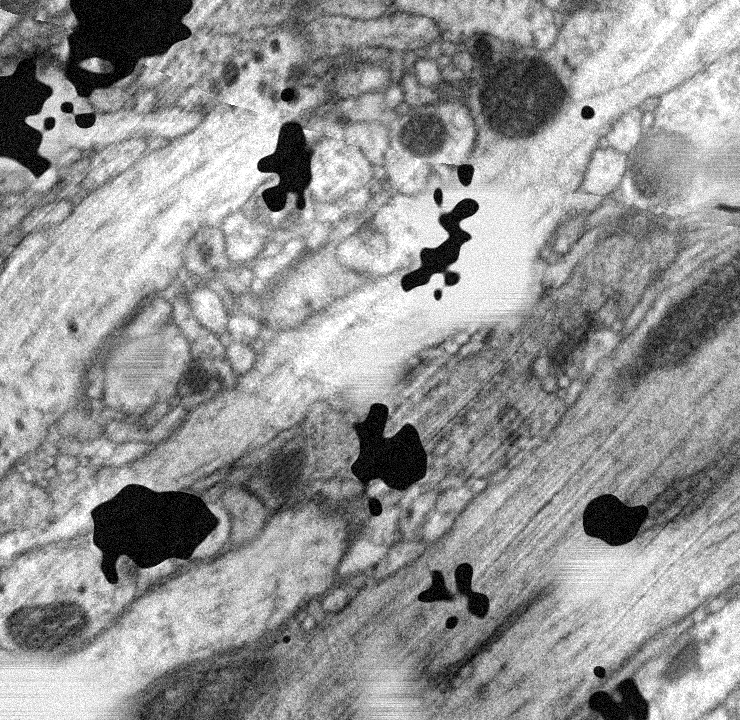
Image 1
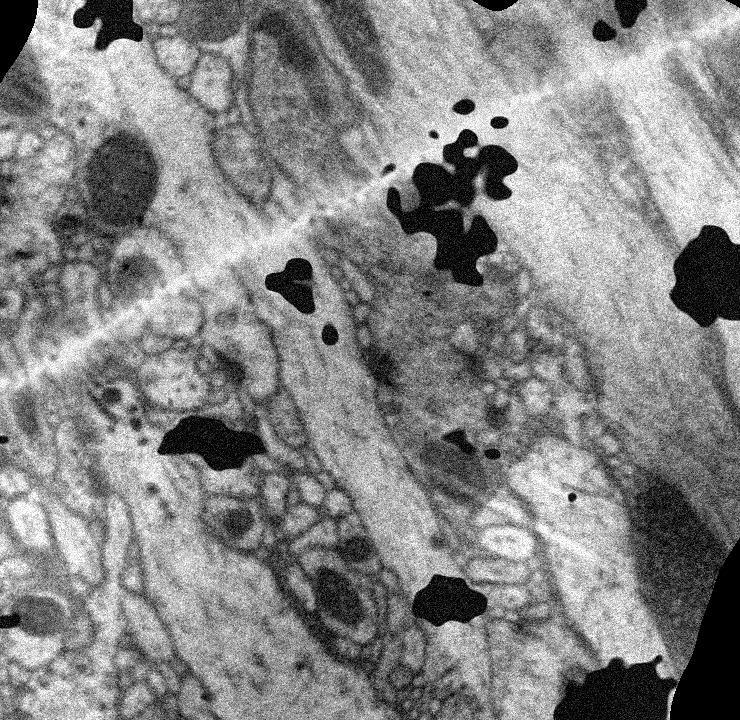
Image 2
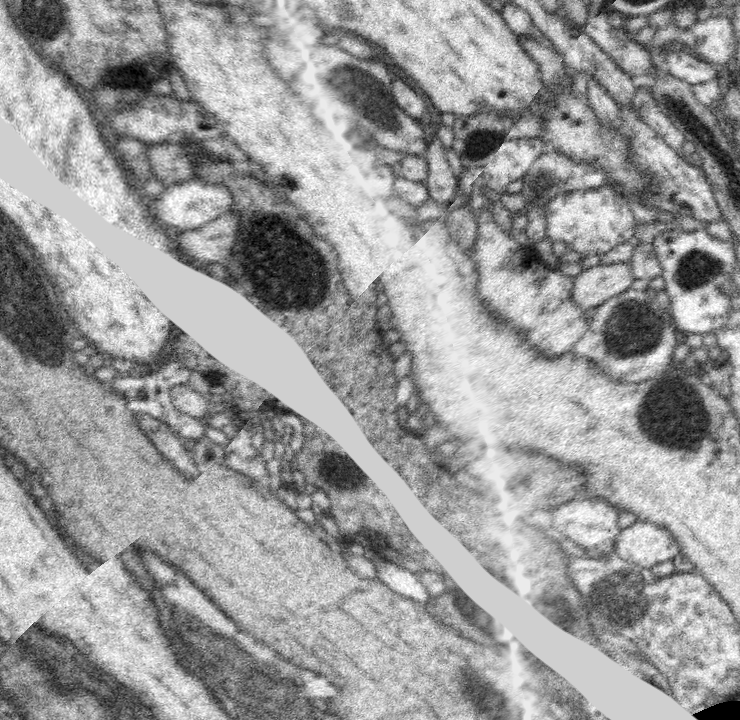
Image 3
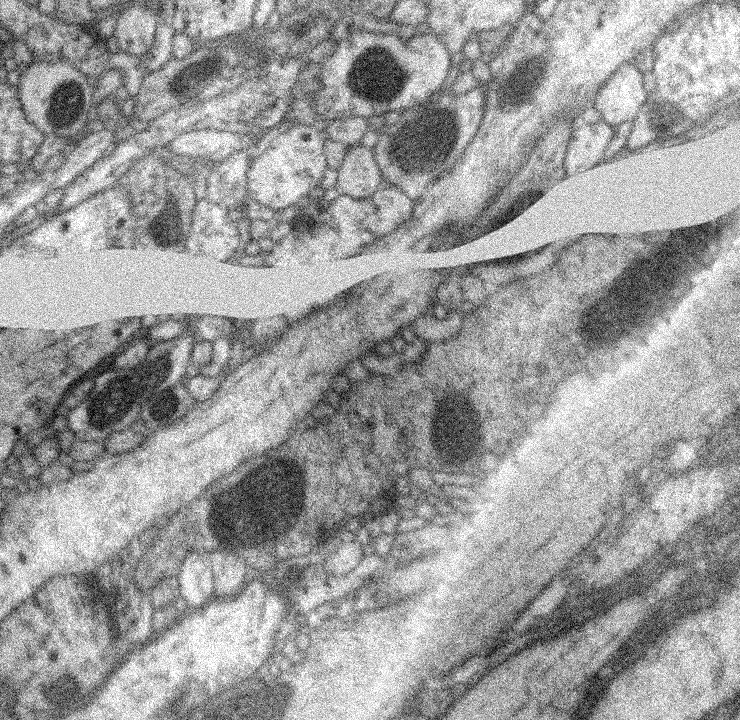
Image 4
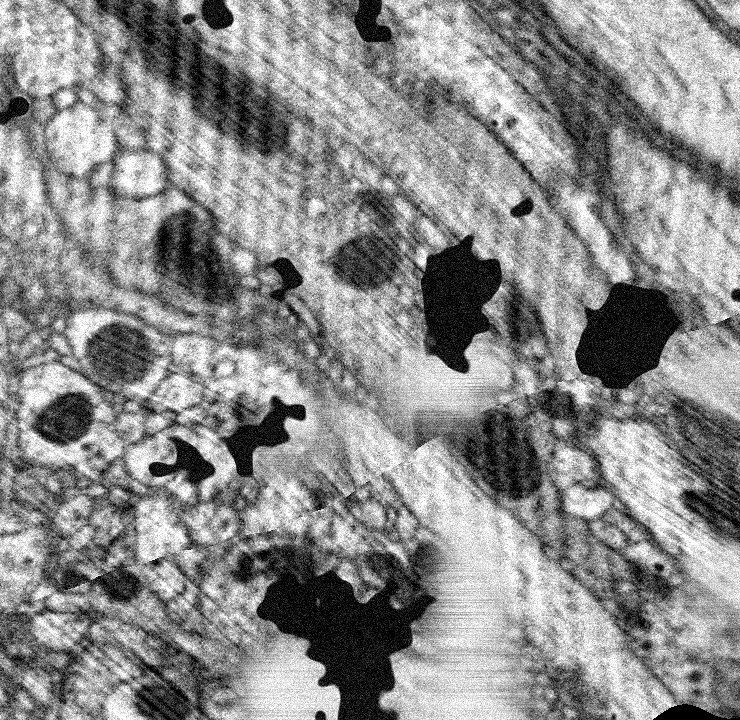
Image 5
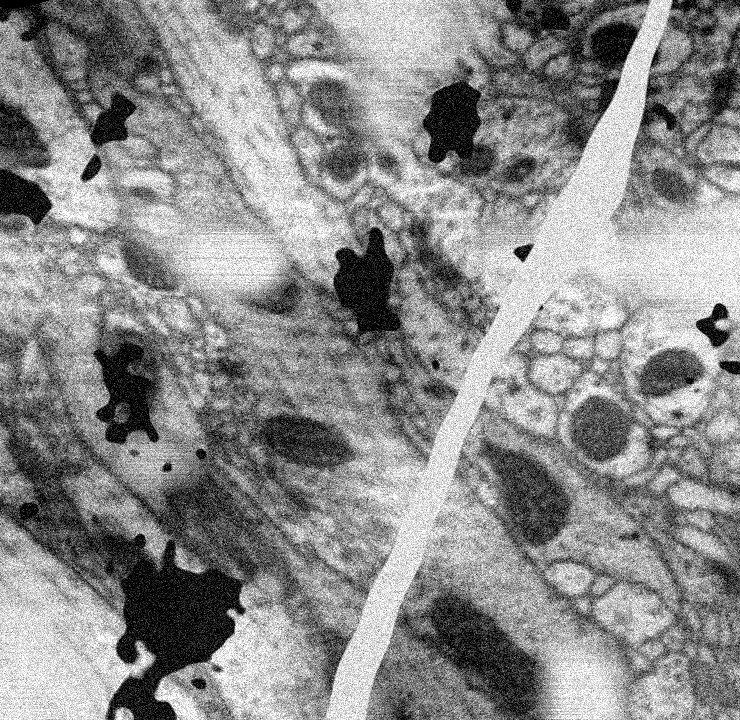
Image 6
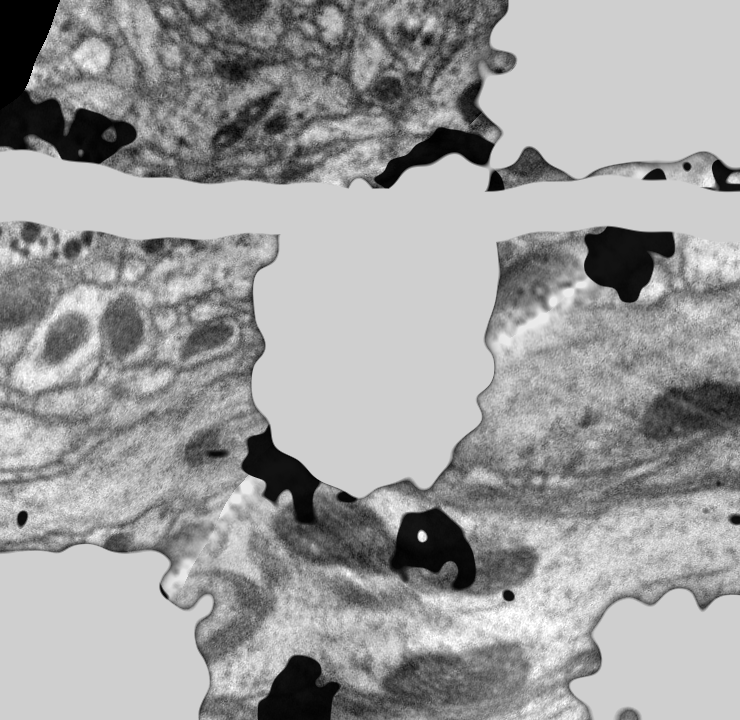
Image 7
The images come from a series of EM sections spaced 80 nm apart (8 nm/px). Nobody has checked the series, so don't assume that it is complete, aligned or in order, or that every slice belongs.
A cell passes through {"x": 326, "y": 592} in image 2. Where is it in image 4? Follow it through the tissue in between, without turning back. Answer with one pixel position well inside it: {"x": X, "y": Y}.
{"x": 112, "y": 406}

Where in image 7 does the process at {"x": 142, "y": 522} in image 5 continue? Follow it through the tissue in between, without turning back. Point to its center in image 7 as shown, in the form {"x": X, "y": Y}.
{"x": 359, "y": 126}

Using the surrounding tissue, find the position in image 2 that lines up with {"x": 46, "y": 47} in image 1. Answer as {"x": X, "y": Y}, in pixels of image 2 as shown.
{"x": 8, "y": 687}

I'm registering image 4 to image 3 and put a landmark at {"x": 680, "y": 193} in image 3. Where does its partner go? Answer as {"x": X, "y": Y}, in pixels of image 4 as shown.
{"x": 279, "y": 87}

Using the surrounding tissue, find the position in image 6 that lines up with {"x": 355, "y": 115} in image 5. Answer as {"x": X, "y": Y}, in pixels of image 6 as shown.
{"x": 335, "y": 598}

